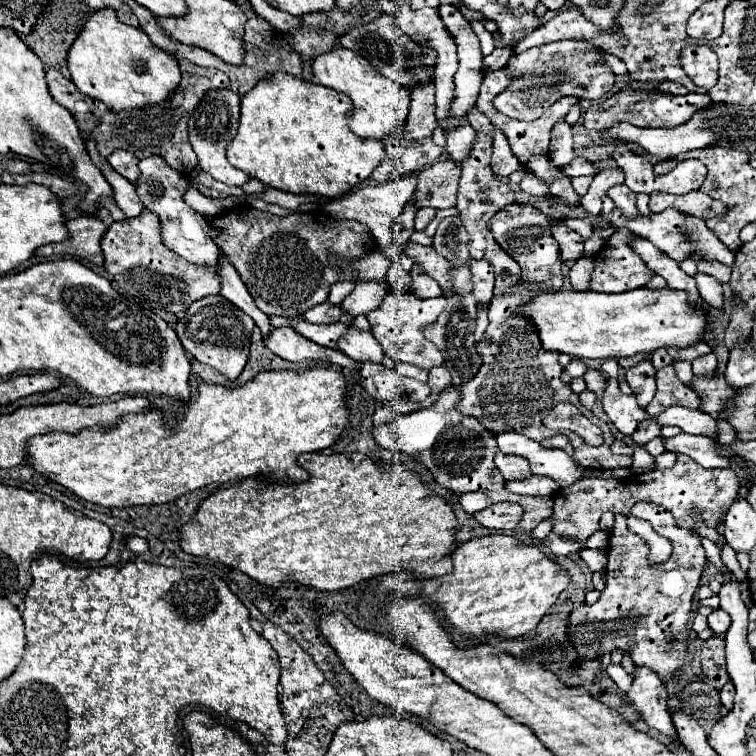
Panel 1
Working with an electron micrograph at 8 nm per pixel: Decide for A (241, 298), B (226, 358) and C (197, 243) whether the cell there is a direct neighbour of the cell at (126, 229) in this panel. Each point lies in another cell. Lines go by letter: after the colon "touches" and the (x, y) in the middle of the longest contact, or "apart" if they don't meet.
A: touches (220, 280)
B: touches (197, 300)
C: touches (169, 248)

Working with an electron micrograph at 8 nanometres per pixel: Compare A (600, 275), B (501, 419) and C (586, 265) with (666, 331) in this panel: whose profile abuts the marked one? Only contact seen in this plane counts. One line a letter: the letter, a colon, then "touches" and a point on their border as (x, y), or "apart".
A: touches (616, 293)
B: touches (533, 324)
C: touches (580, 290)

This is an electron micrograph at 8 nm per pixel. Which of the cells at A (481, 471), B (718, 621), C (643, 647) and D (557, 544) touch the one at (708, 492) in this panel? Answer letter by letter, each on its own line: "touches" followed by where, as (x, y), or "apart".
A: touches (553, 504)
B: apart
C: touches (667, 511)
D: touches (568, 536)

